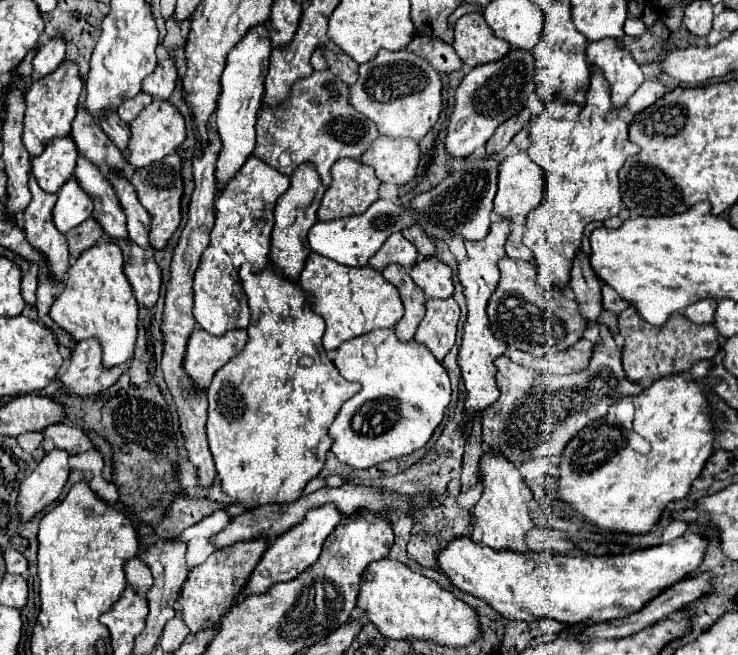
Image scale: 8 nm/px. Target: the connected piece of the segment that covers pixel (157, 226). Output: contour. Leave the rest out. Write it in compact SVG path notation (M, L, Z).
M169 155L149 167L137 169L131 175L131 183L137 189L139 201L153 215L151 223L151 245L153 249L163 249L171 235L181 223L181 199L183 199L183 177L181 177L181 155Z

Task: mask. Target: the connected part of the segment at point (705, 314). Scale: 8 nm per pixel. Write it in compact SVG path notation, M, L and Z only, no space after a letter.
M703 299L689 305L685 309L685 317L695 325L705 325L705 323L713 323L715 311L717 311L717 299Z

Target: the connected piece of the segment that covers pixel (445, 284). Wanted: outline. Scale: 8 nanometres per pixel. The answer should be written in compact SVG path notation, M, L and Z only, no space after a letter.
M427 257L413 265L411 279L425 291L427 299L431 297L449 297L453 293L453 273L439 257Z

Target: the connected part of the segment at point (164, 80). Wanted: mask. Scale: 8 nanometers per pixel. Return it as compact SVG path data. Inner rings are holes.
M171 59L159 61L153 75L149 75L143 81L143 91L159 99L169 99L175 87L177 87L177 69Z

